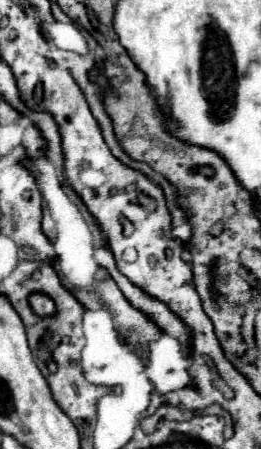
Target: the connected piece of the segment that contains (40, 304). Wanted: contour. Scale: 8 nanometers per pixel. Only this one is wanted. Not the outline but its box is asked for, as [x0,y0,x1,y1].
[30,296,54,316]

